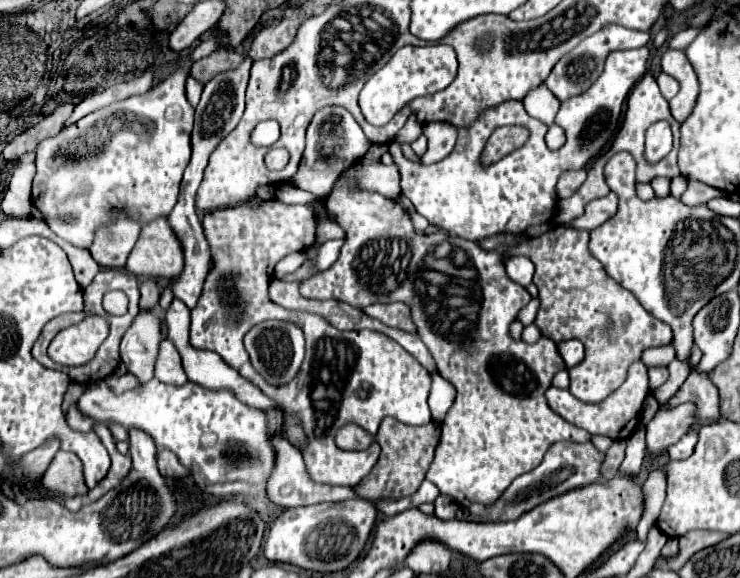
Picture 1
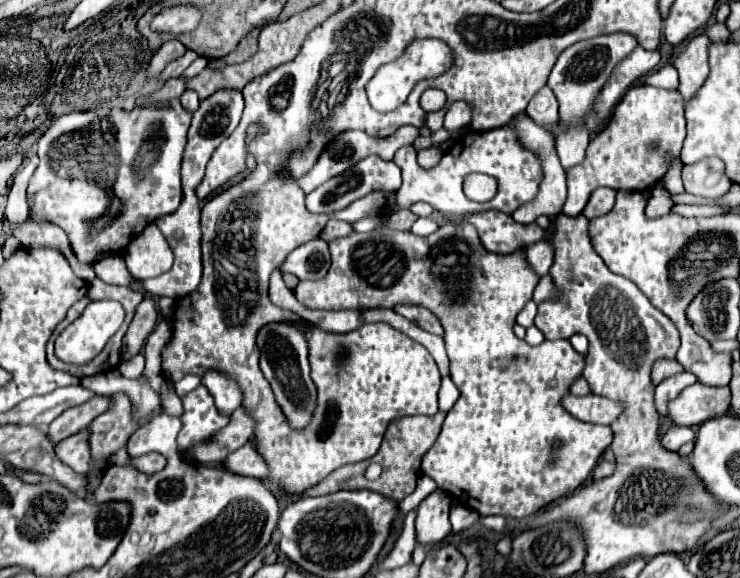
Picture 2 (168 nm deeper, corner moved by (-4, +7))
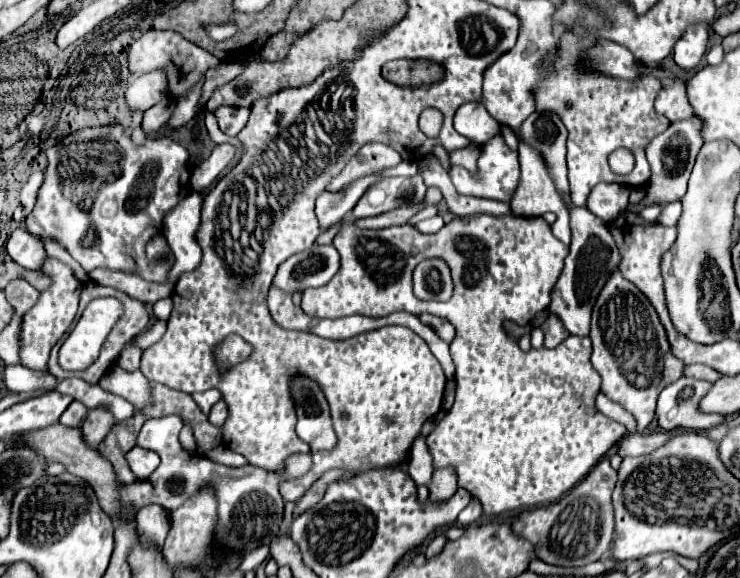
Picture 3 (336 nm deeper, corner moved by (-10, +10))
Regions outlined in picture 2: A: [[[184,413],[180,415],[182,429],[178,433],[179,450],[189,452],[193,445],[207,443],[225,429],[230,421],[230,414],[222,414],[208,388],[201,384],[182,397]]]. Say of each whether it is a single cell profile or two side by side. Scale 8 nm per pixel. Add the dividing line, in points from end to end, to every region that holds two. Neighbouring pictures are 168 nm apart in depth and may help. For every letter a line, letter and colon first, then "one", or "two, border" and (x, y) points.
A: one

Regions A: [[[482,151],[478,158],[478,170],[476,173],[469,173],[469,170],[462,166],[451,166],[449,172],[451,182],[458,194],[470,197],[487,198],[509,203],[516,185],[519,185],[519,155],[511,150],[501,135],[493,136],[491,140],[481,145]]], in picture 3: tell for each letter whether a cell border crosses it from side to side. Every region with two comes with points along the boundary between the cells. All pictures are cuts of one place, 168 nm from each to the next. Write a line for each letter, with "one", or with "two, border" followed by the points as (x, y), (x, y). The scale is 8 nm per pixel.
A: one

